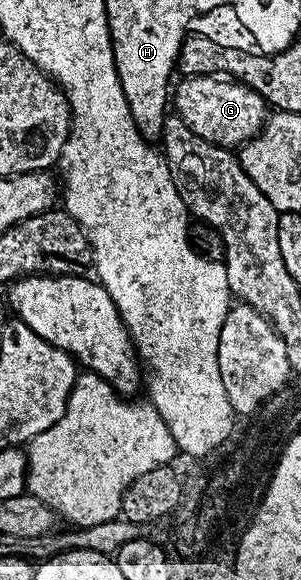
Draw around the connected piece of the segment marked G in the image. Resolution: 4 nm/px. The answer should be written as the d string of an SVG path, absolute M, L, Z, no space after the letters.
M188 76L180 81L173 88L174 115L179 116L181 122L185 122L189 130L193 130L193 134L205 138L205 142L235 150L259 135L267 122L267 101L261 98L261 94L257 94L257 90L240 84L238 80L219 76Z

